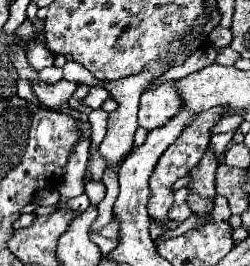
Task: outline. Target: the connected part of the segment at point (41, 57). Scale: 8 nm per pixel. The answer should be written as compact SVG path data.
M37 35L37 39L27 47L27 61L35 71L41 71L55 63L55 55L43 45L43 35Z

